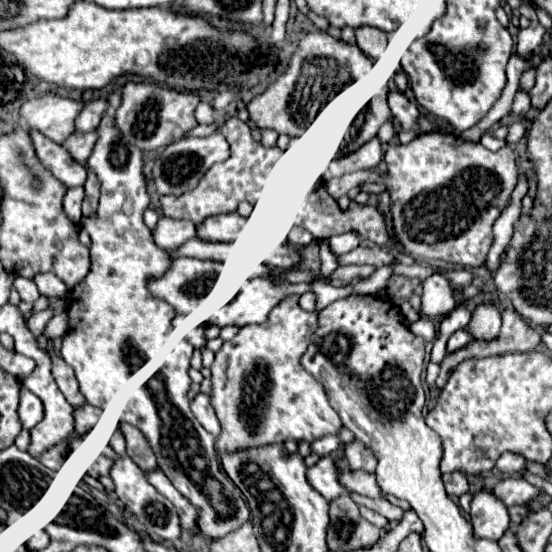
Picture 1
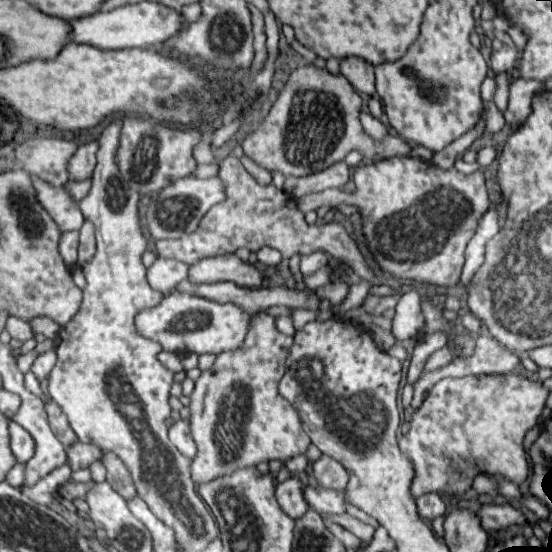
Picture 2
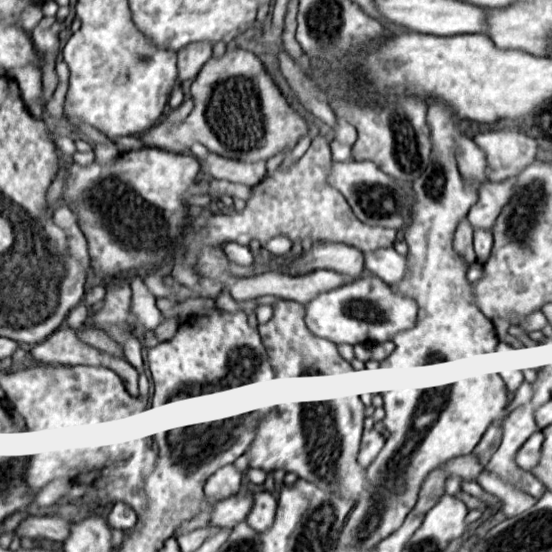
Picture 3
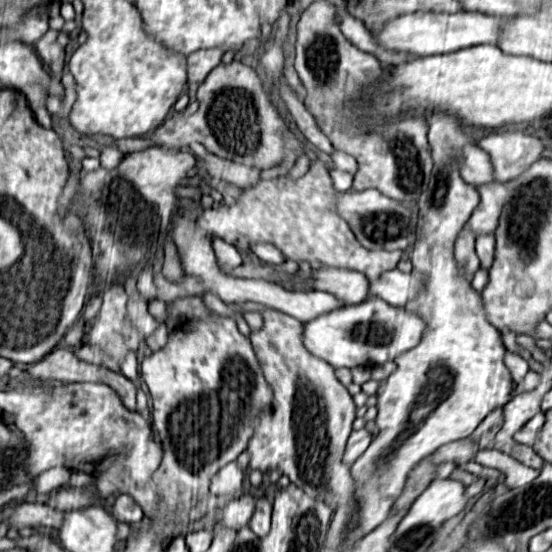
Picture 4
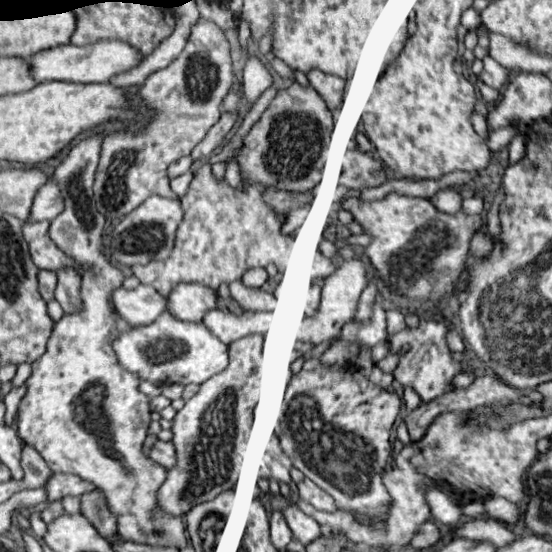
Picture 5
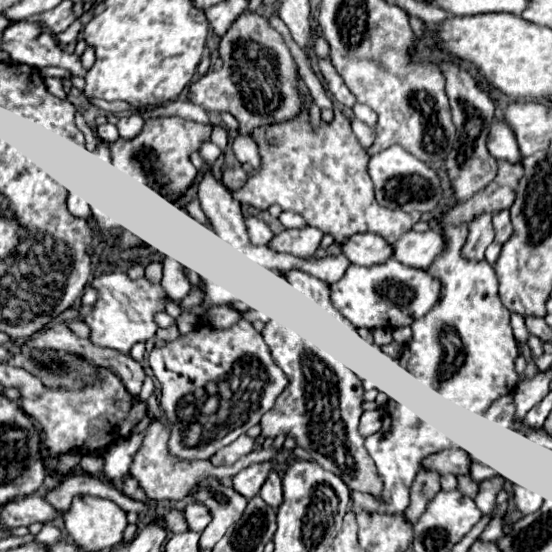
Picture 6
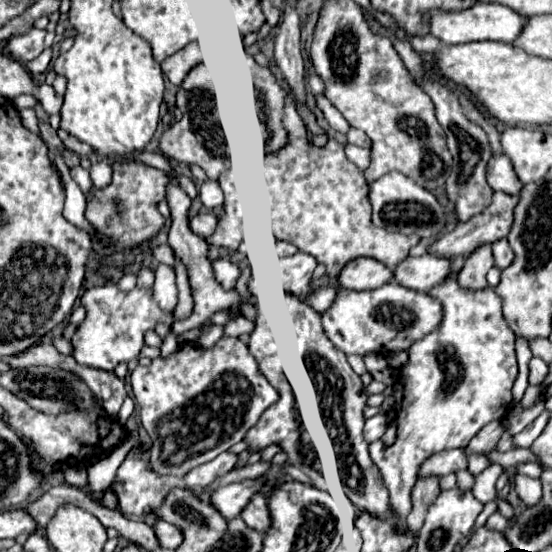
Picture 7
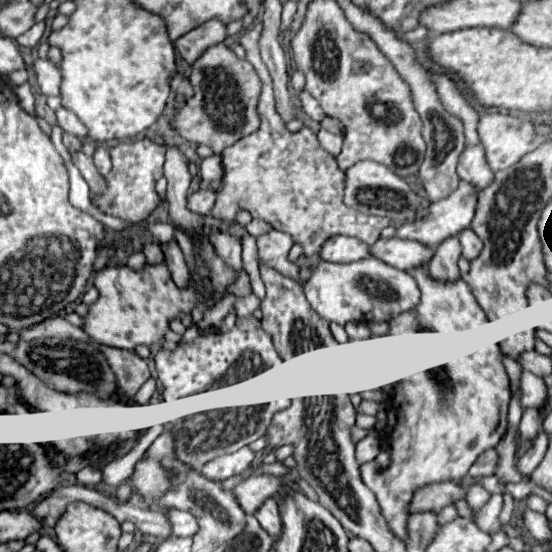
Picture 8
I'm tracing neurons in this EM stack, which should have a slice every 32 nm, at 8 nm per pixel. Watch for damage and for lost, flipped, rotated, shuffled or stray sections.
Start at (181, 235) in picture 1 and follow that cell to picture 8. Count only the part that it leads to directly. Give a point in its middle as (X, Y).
(401, 255)

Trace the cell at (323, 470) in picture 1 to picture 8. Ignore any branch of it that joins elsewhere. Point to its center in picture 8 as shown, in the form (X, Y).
(269, 519)

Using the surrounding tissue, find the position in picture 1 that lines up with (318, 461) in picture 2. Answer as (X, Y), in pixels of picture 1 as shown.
(347, 441)

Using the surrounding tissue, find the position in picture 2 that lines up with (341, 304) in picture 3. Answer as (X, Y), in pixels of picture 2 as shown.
(209, 315)

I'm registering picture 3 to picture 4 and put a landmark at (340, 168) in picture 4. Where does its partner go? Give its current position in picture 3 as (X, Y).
(339, 137)

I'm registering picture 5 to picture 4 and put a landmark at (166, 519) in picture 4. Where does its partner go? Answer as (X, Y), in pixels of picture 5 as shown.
(385, 543)

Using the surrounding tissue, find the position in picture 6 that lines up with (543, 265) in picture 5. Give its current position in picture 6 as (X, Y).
(11, 222)

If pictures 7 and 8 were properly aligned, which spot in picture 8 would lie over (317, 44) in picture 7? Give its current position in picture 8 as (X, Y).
(298, 37)

